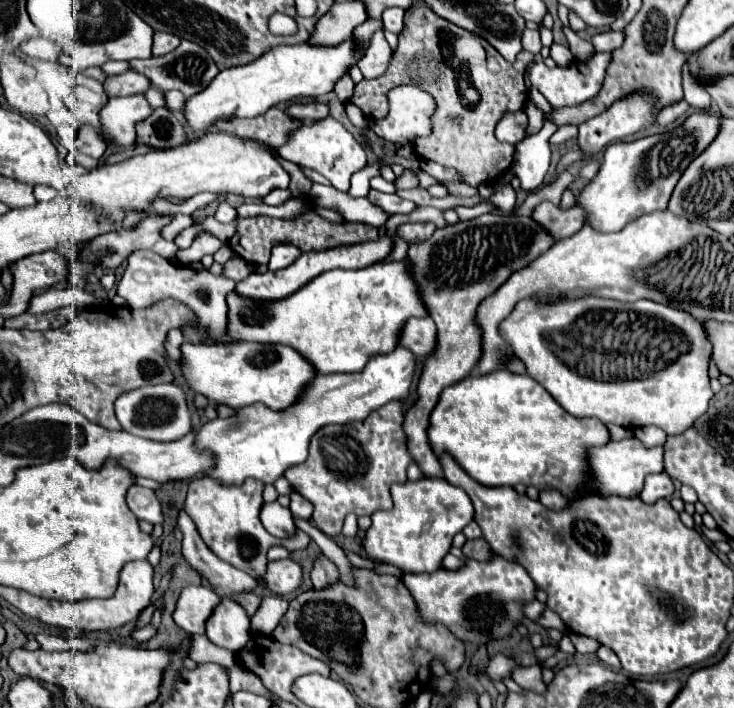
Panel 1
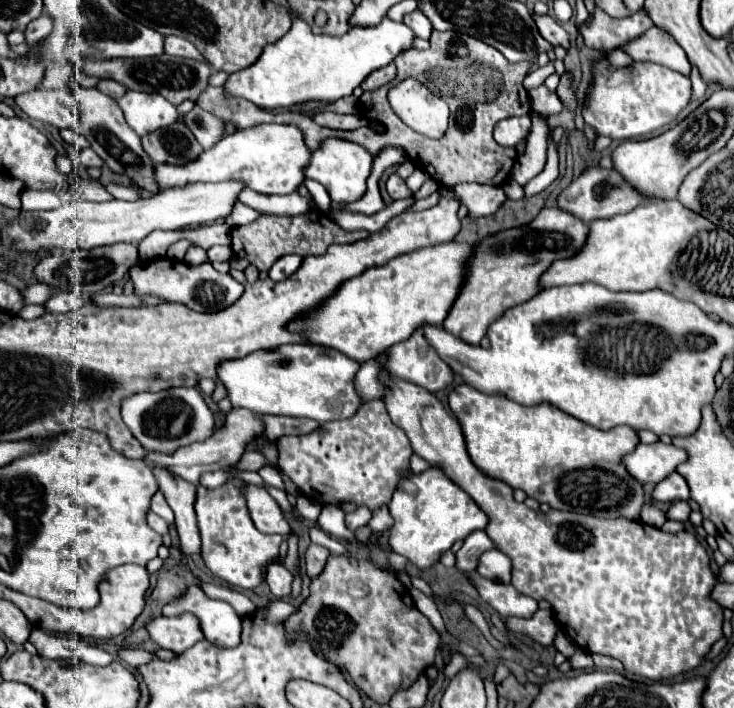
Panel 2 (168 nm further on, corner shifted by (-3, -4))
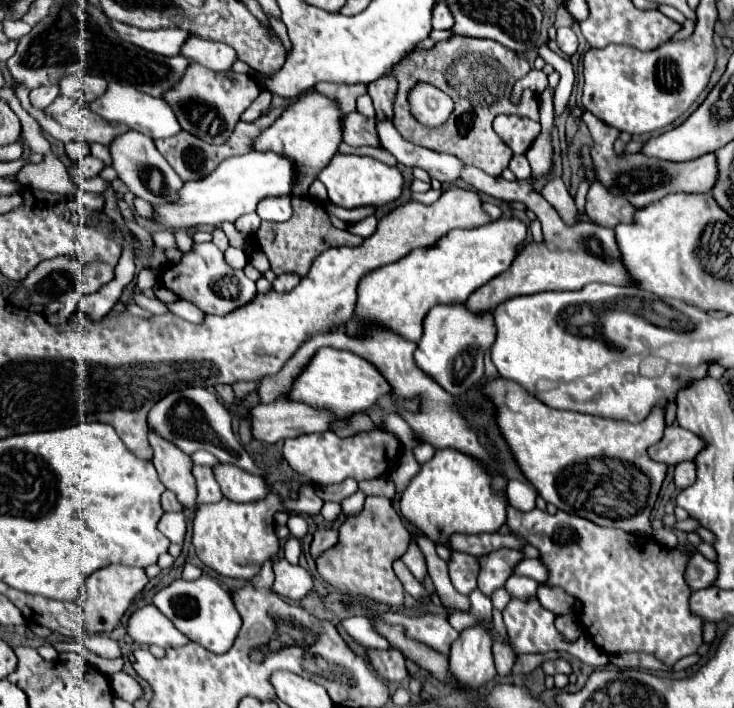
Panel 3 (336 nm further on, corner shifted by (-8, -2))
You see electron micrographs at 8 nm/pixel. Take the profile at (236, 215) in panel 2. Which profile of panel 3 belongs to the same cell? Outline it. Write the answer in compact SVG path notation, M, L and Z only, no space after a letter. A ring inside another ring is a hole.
M266 197L260 201L256 213L264 221L288 221L292 217L290 197Z

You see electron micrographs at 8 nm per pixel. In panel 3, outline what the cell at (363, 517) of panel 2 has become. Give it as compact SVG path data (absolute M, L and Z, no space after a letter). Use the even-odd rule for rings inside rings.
M356 491L354 495L350 495L350 497L346 497L346 499L342 499L342 511L344 511L344 515L354 515L354 513L360 513L362 511L362 507L364 507L364 499L366 499L366 495L362 493L362 491Z

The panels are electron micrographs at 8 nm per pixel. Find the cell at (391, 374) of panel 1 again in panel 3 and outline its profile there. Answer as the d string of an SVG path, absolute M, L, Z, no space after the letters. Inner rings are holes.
M436 305L424 319L424 335L414 353L416 365L432 375L450 395L462 395L484 381L484 355L496 341L496 327L492 311L474 313L462 305Z

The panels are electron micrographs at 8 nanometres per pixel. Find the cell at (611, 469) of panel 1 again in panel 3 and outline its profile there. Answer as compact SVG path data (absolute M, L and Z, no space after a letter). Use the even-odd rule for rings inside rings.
M670 425L666 427L664 439L656 443L648 453L654 461L664 461L666 465L678 465L680 461L692 461L706 447L706 441L696 433L680 427Z

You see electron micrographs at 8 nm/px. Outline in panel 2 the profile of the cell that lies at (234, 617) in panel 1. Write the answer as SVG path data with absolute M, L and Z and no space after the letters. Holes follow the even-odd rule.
M193 585L187 589L187 593L163 607L163 615L179 615L183 611L191 611L199 617L201 629L205 633L205 639L219 645L219 647L235 647L241 641L241 617L237 611L225 603L207 599L207 595L199 589L199 585Z

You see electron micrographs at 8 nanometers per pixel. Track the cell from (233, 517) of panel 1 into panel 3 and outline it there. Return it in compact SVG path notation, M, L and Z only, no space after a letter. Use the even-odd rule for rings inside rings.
M302 484L301 487L305 487L305 490L298 491L299 498L296 501L282 500L270 491L264 499L252 503L234 503L230 499L222 499L212 505L200 505L194 517L194 537L192 537L192 545L196 549L198 559L206 567L226 577L248 581L254 575L258 575L262 563L266 559L272 559L280 549L278 537L274 533L274 519L272 519L274 514L277 511L290 513L297 511L316 515L321 511L324 502L316 495L314 486Z

